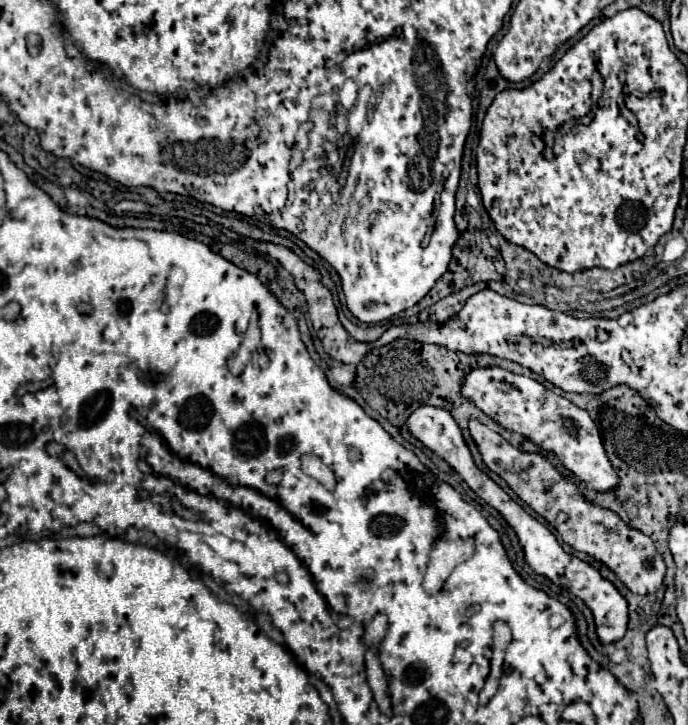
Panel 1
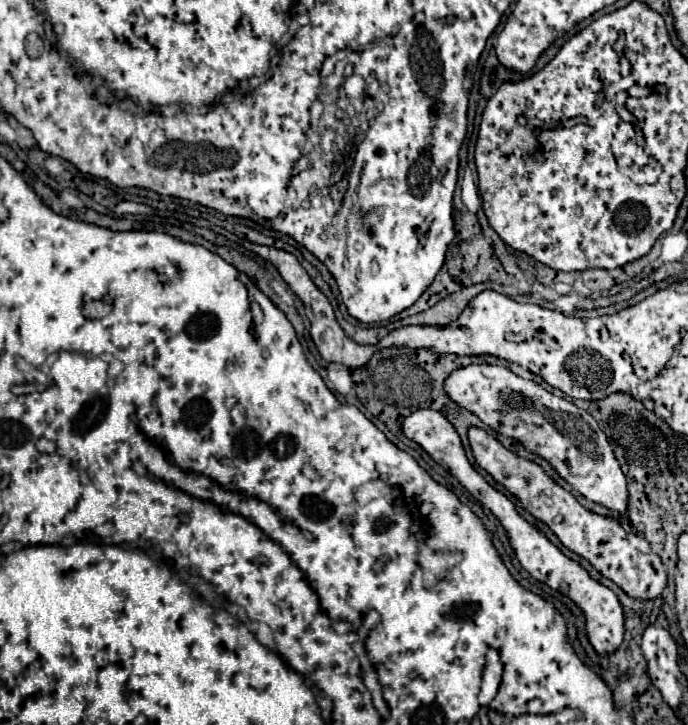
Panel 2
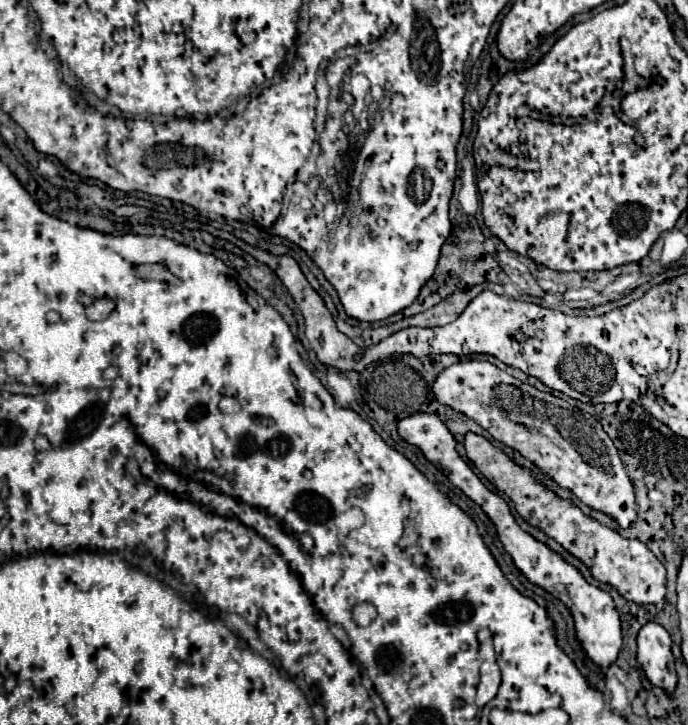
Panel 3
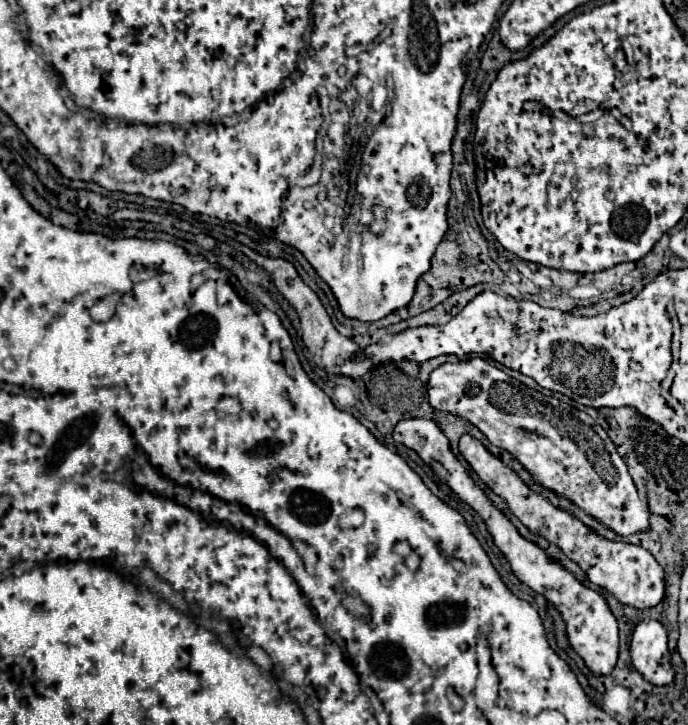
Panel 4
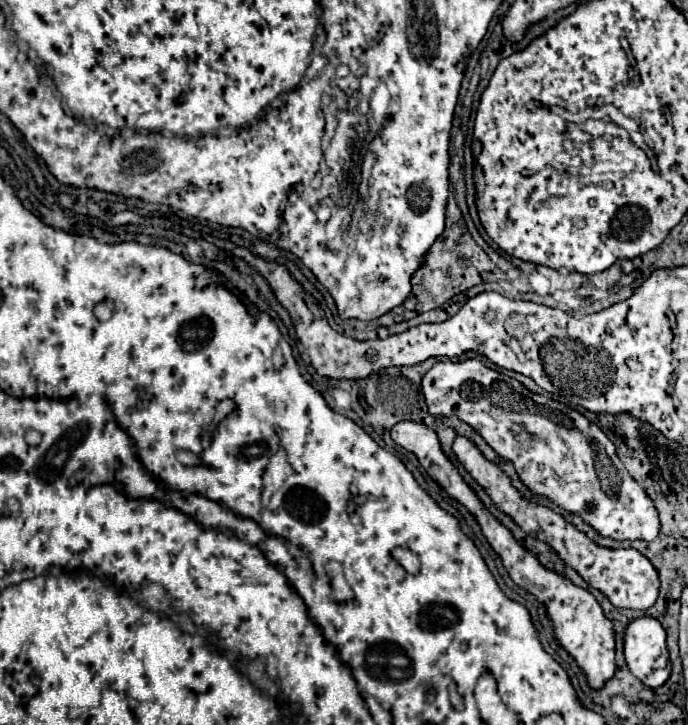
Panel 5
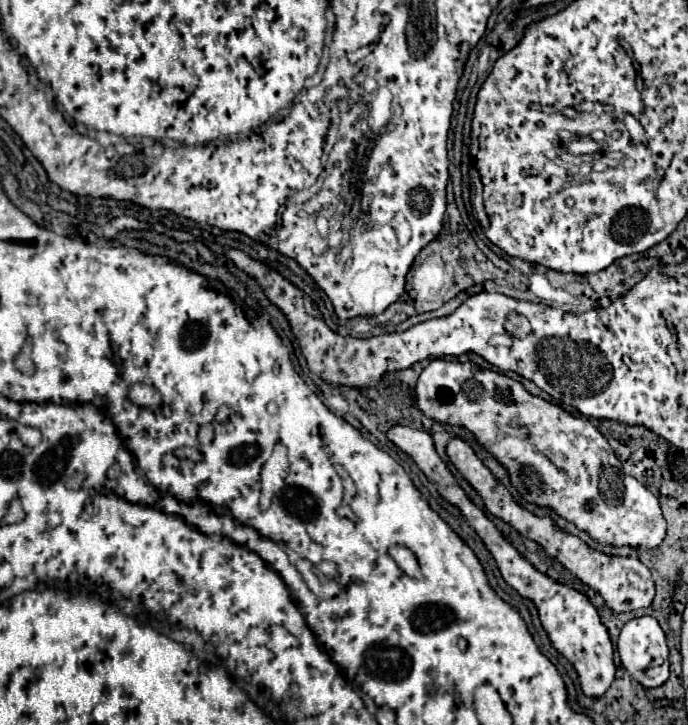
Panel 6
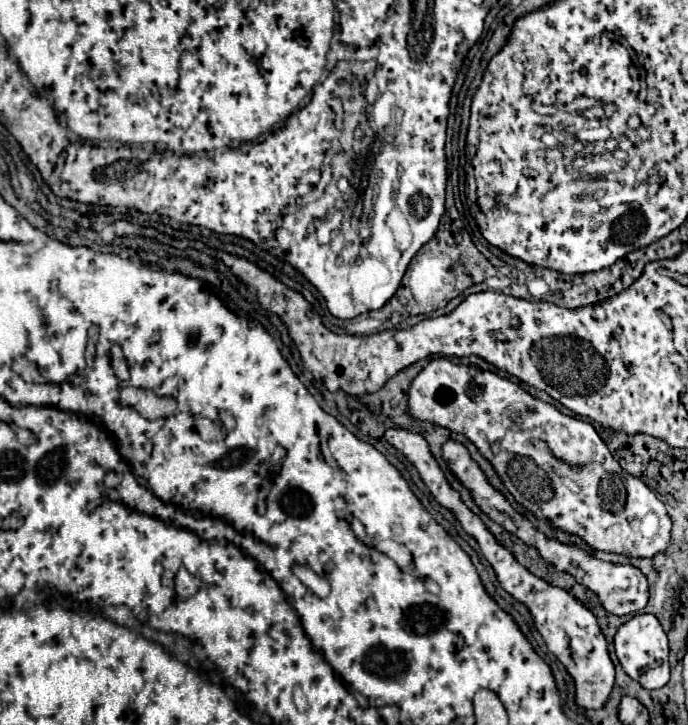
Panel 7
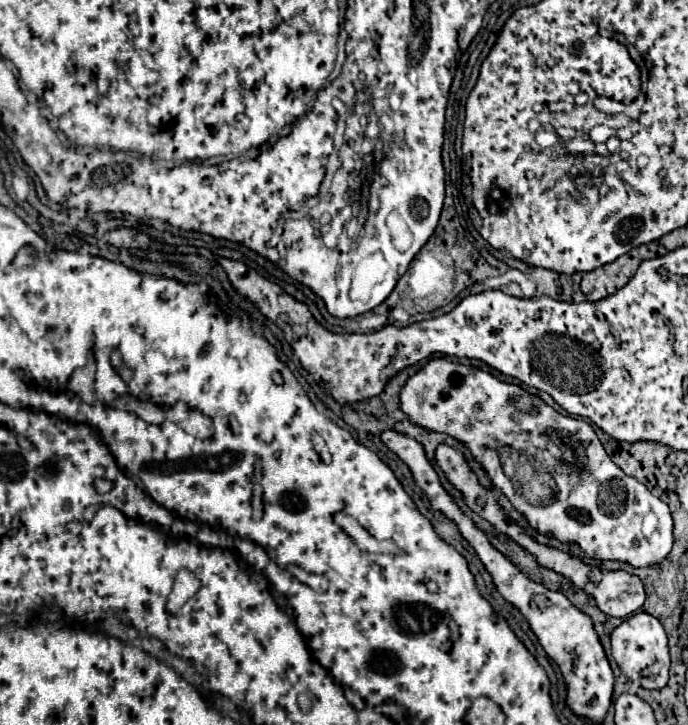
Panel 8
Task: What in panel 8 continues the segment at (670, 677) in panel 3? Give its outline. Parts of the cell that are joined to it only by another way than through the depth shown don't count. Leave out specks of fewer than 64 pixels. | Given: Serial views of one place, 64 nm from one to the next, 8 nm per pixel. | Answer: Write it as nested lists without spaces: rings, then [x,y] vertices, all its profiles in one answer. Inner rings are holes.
[[[638,612],[638,614],[626,618],[612,632],[612,658],[614,658],[614,662],[618,664],[622,674],[626,674],[634,682],[636,680],[642,682],[642,686],[647,690],[661,689],[668,683],[670,670],[670,654],[668,652],[668,638],[666,638],[666,632],[664,632],[660,620],[646,614],[646,612]],[[642,656],[646,656],[646,668],[650,668],[650,670],[645,669],[644,673],[642,673]]]

